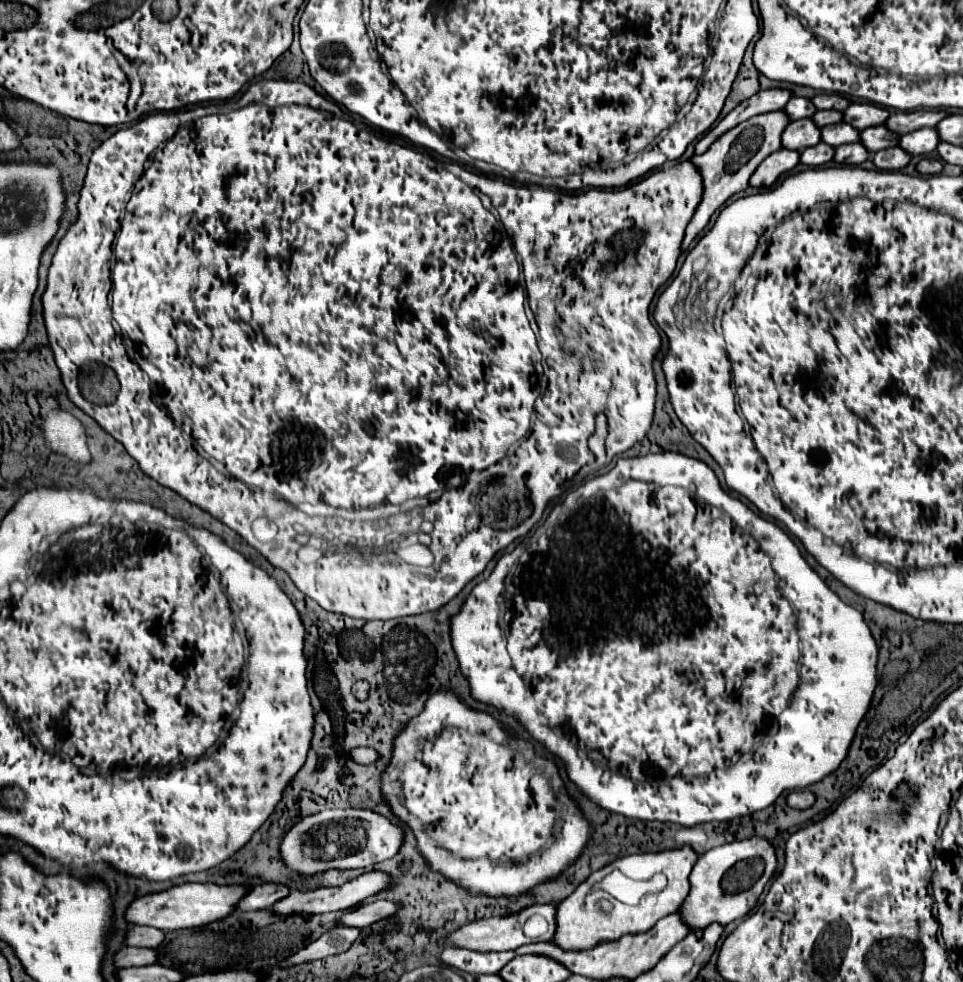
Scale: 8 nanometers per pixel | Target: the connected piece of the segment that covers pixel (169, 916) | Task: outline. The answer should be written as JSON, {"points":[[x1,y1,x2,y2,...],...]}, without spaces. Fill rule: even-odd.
{"points":[[187,882,187,884,173,886,165,892,147,894,143,898,133,900,129,908,125,910,125,920,135,926,151,926,163,932,195,928,211,920,225,918,229,912,233,912,231,906,235,906,235,898,239,898,239,894,245,894,247,890,249,890,247,886,217,886,217,884,189,884]]}

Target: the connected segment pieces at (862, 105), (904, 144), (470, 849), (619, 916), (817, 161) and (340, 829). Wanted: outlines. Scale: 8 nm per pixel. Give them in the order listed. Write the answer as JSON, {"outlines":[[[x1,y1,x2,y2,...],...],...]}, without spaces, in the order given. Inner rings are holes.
{"outlines":[[[853,102,843,110,843,122,851,124,857,130,869,128,869,126,879,126,887,120,889,112,885,108,879,108,875,104,867,102]],[[921,128,921,130,915,130,911,134,903,134,899,138,899,146,911,156,929,154,935,150,937,144,939,144,939,138,935,138,933,128]],[[443,688,433,692,423,712,409,718,403,730,393,738,393,756,381,776,382,796,401,823,415,832,417,850,423,860,432,871,465,888,471,896,515,898,531,892,537,884,559,878,577,862,593,834,593,828,567,794,554,759,541,756,533,742,497,742,505,740,505,736,507,732,501,721,495,720,489,712,467,706,453,690],[417,740,425,740,419,742,423,746,423,758,411,760,417,754]],[[689,846,683,850,665,850,665,852,657,852,657,854,625,856,625,858,611,862,609,866,591,874,581,886,577,886,577,890,569,898,565,898,557,906,557,912,555,912,557,930,555,930,555,936,551,938,551,942,555,942,559,948,563,948,567,952,579,952,579,950,591,950,603,942,615,942,627,934,643,934,643,932,651,930,657,924,657,920,677,912,679,906,683,904,683,900,687,898,687,894,689,894,687,878,691,874,695,862,697,862,697,854],[613,866,619,866,619,870,625,876,635,878,635,880,647,880,655,874,665,874,667,876,667,888,661,894,645,896,639,906,621,904,613,896,609,896,607,892,593,892,591,890,593,882,601,880,603,876,613,872]],[[819,142,807,150,803,150,799,154,799,162,805,164,805,166,821,166,821,164,827,164,831,158,833,158,833,148,827,146,825,142]],[[323,810,301,818,281,840,279,860,297,874,321,874,325,870,367,868,399,852,403,826,371,810]]]}

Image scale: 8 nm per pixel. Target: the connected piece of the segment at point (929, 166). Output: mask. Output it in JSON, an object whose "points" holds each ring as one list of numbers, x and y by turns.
{"points":[[929,158,919,160,917,166,915,166,915,170,917,170,919,174,939,174,941,168,943,168,943,164,941,164,939,160,929,160]]}

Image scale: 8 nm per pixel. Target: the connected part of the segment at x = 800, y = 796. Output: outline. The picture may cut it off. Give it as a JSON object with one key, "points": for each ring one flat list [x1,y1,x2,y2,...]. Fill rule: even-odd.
{"points":[[807,790,787,794,787,806,797,808,797,810,805,810,805,808,813,806,813,802,815,802,815,796,811,792,807,792]]}

